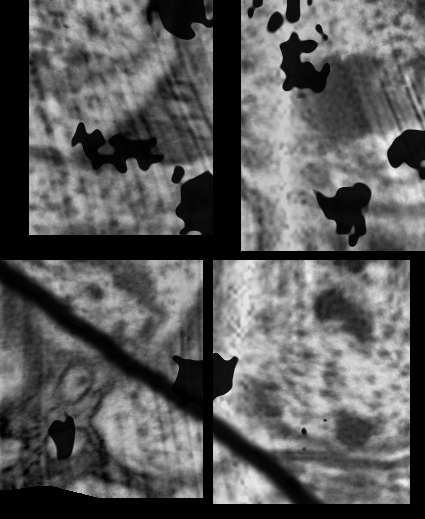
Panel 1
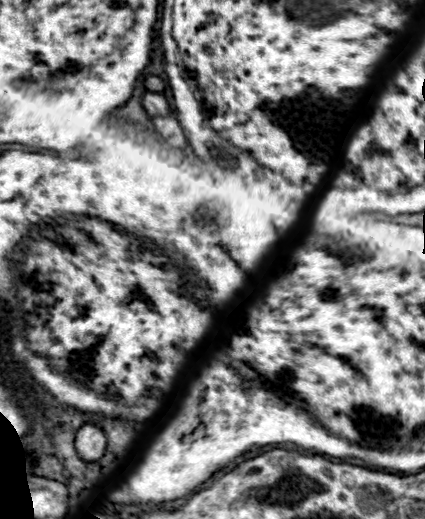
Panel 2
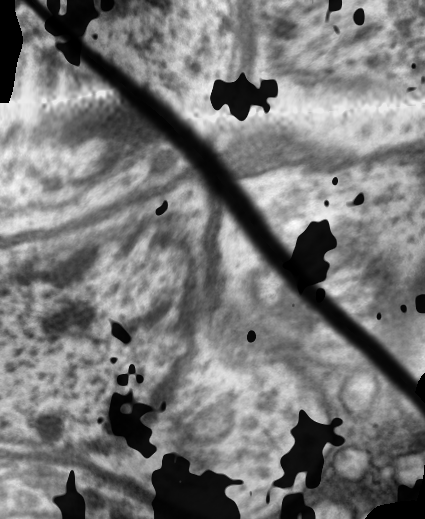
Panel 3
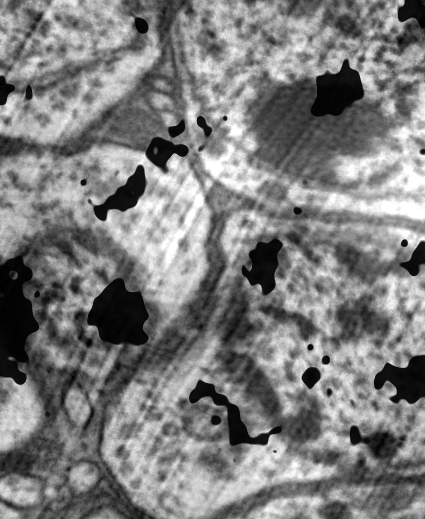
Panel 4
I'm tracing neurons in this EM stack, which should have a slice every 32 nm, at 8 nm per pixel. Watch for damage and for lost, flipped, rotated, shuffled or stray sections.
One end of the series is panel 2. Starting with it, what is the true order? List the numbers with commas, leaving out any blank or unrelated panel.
2, 1, 3, 4

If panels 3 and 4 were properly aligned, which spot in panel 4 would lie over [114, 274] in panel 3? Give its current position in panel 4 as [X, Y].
[319, 273]

